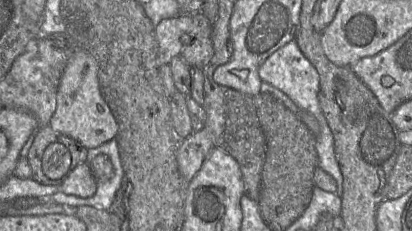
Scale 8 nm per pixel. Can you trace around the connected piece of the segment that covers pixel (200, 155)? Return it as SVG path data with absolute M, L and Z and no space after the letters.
M205 127L199 131L193 131L188 137L179 141L176 160L179 172L187 182L199 171L213 147Z

